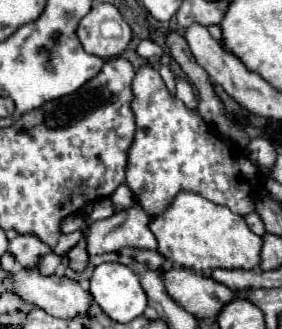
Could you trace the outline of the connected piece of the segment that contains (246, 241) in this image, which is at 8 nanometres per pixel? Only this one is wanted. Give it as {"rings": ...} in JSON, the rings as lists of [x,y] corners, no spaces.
{"rings":[[[181,191],[167,205],[167,209],[153,217],[149,223],[151,233],[157,237],[157,251],[173,265],[209,273],[209,269],[255,269],[259,267],[261,237],[251,233],[241,215],[231,213],[227,207],[215,205],[201,195]]]}

